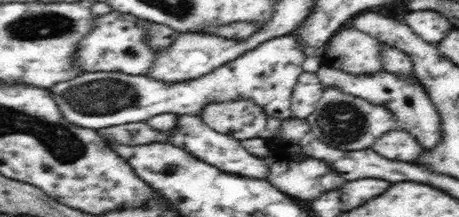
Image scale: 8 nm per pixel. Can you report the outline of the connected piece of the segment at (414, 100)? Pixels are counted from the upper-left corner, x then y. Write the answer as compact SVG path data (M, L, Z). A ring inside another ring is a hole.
M322 65L316 74L324 90L337 87L346 95L367 99L374 105L381 105L390 110L396 118L396 128L398 130L404 129L410 135L414 135L422 147L428 149L440 141L438 139L440 137L440 125L442 125L440 116L438 116L432 100L416 76L398 76L384 69L373 74L354 75L326 65Z

